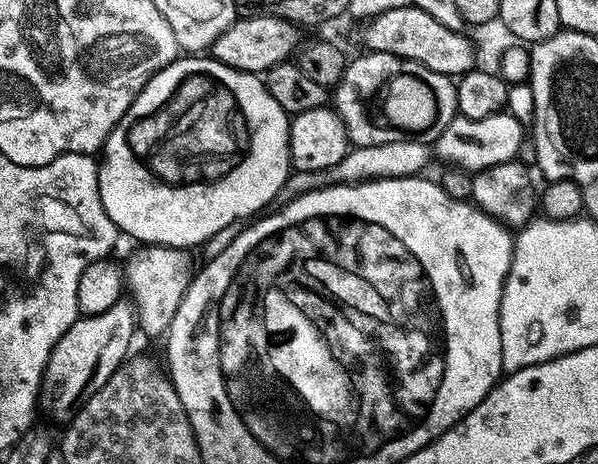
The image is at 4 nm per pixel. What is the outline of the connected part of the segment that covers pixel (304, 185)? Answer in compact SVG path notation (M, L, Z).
M418 140L380 143L379 146L355 146L349 150L342 161L329 166L327 170L292 171L280 188L278 201L280 203L292 203L292 200L297 196L313 192L316 189L333 187L339 184L357 184L365 183L369 180L384 180L418 175L425 170L423 168L426 166L429 156L431 160L430 147L424 141Z

